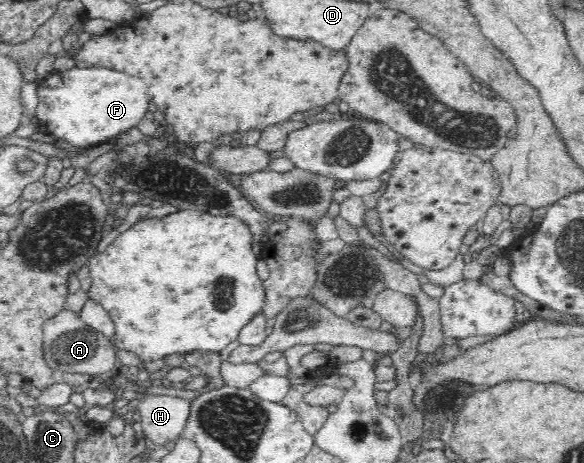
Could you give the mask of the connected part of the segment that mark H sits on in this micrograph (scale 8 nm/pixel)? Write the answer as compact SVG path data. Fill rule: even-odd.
M151 394L141 398L136 406L136 426L152 446L168 446L181 434L189 413L189 400L178 395Z

